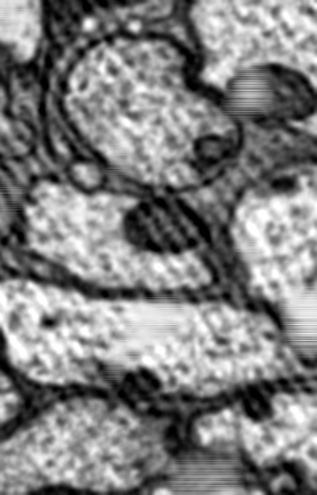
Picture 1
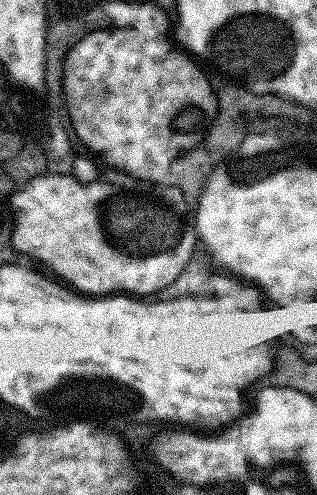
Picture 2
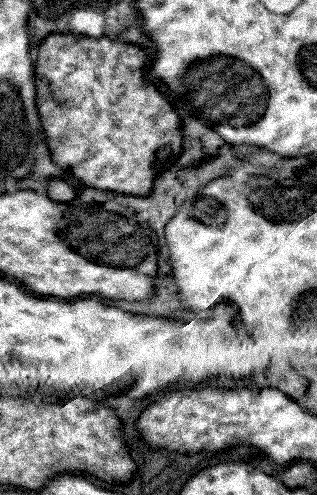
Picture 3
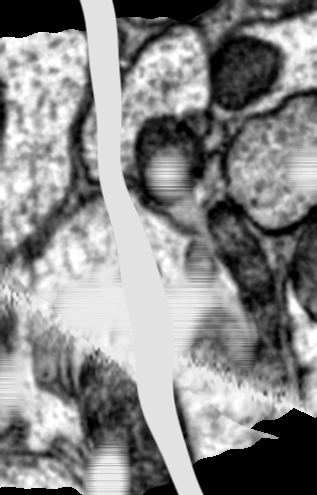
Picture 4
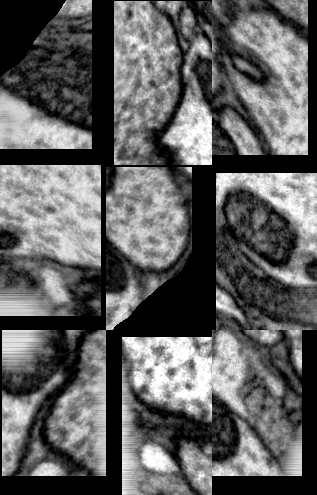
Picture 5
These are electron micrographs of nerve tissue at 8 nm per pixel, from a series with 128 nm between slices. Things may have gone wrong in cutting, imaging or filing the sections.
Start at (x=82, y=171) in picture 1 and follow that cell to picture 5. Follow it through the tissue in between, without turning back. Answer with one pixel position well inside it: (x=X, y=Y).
(x=188, y=21)

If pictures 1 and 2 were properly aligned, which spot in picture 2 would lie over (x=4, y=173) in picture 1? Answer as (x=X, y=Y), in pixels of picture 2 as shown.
(x=17, y=172)

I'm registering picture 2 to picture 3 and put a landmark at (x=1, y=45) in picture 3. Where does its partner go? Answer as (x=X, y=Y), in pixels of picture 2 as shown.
(x=15, y=44)

